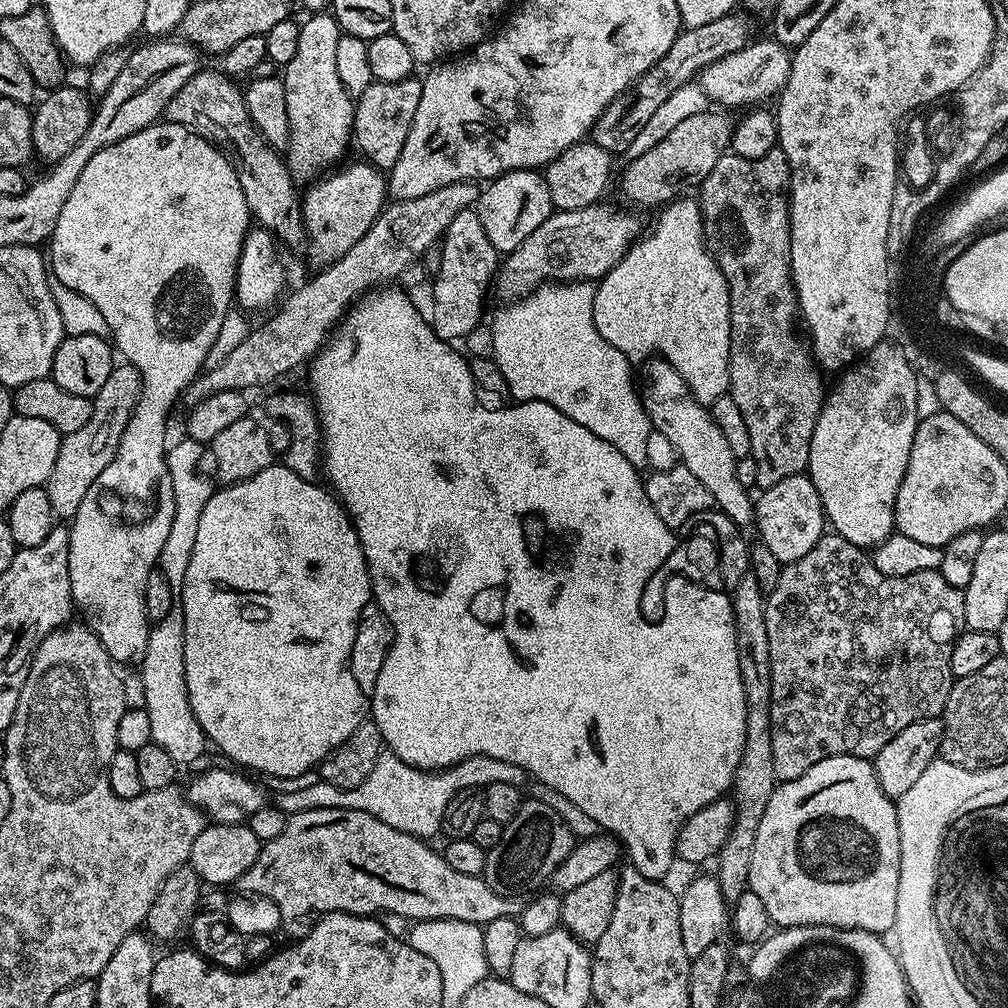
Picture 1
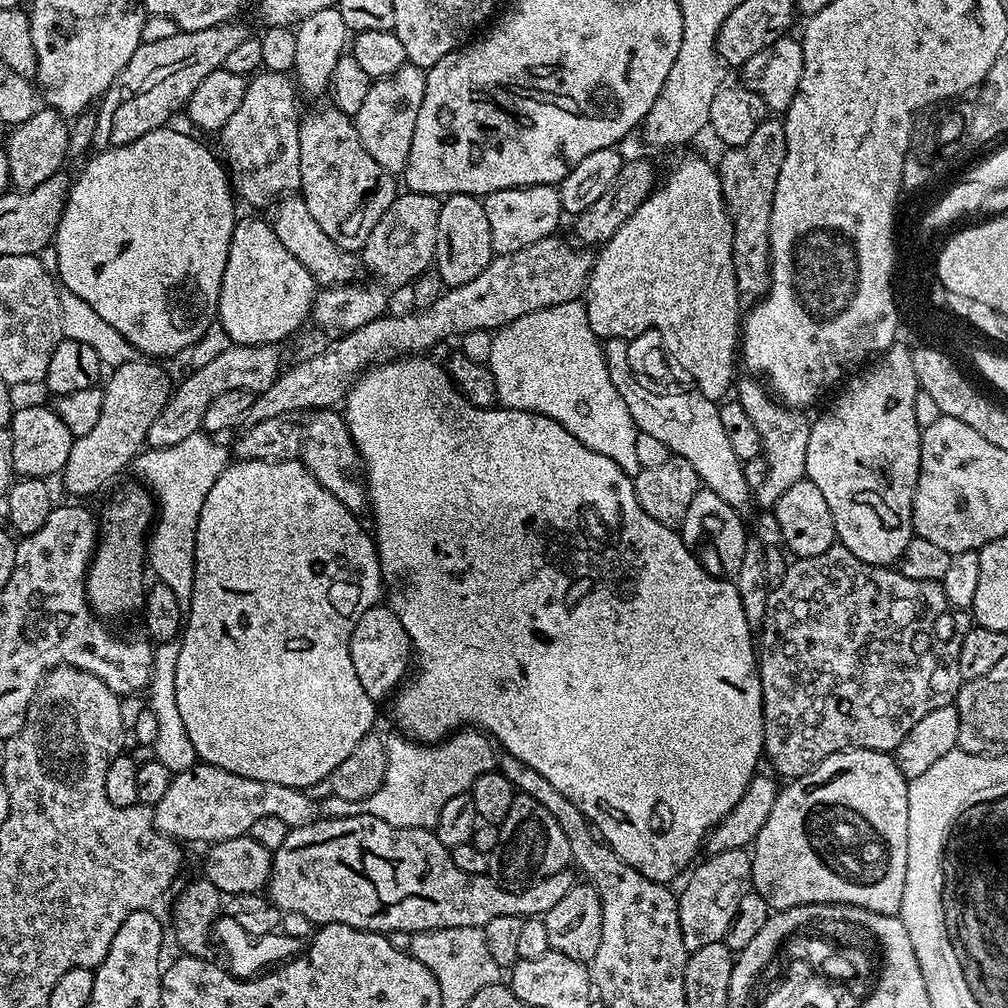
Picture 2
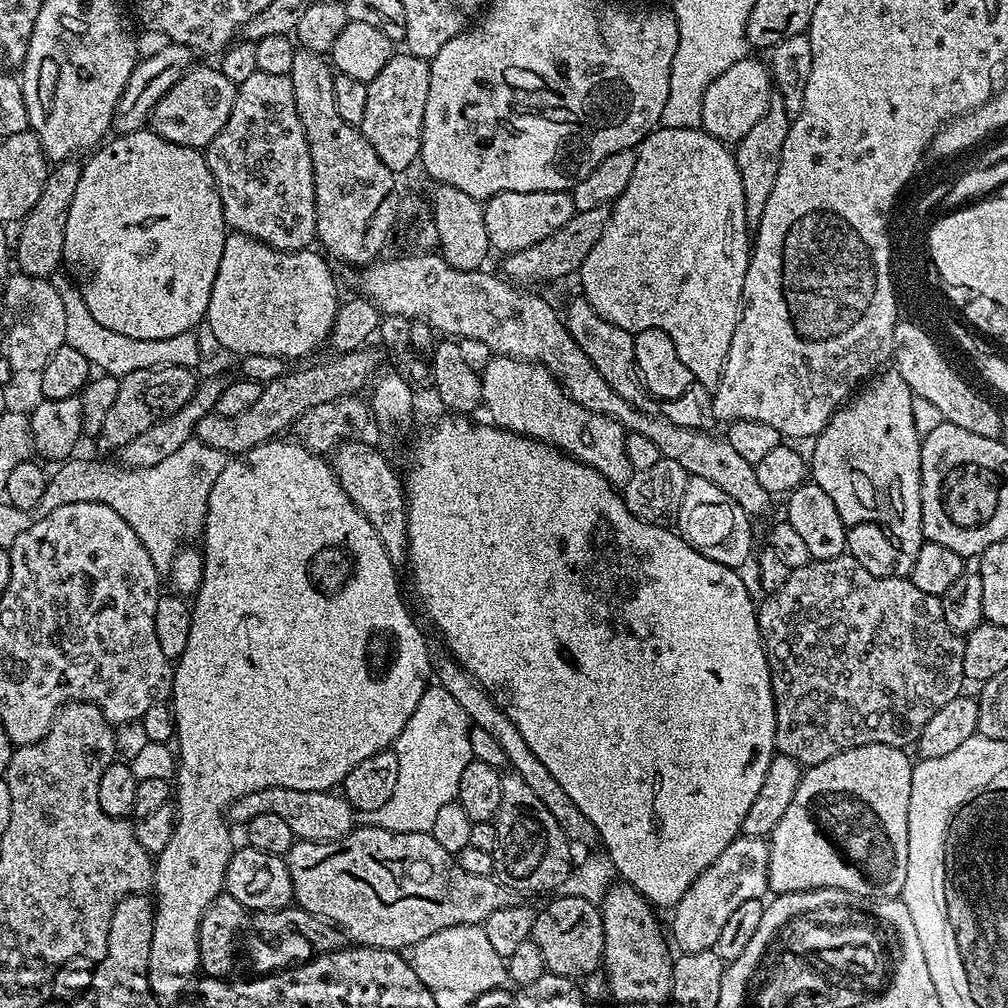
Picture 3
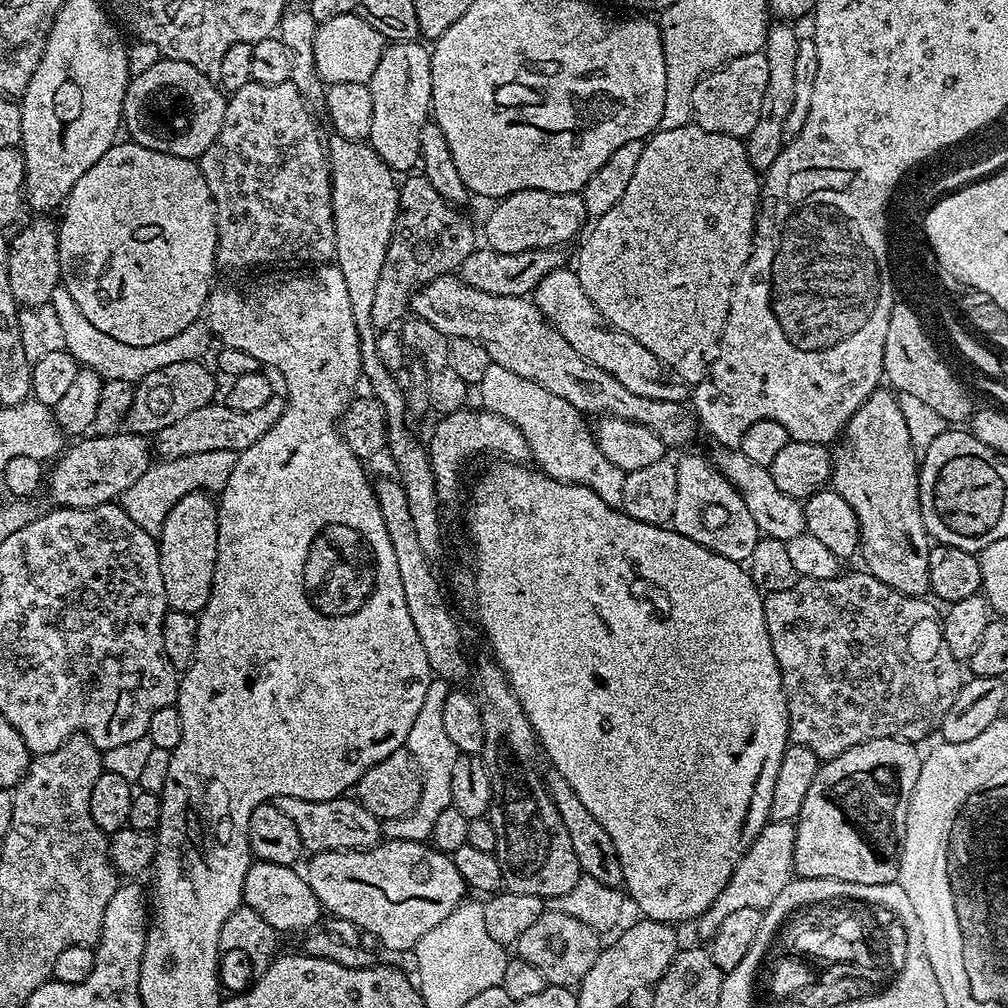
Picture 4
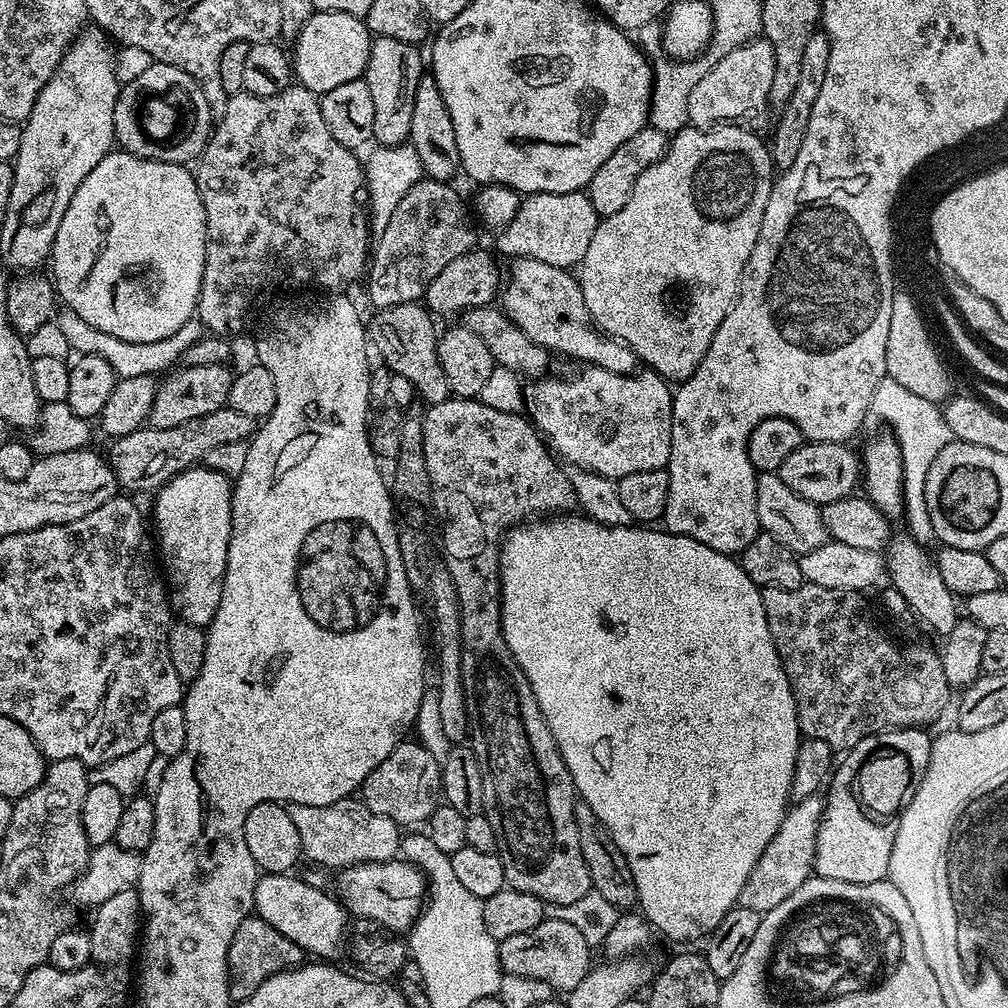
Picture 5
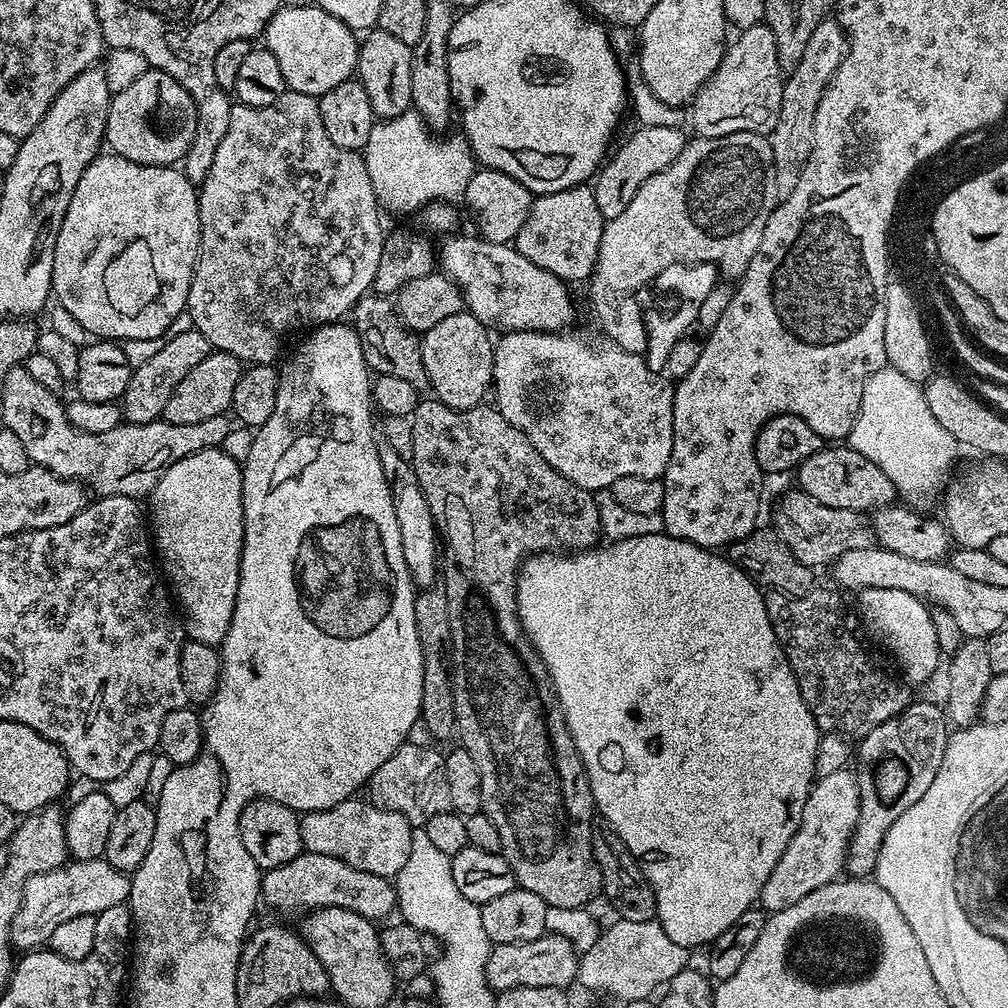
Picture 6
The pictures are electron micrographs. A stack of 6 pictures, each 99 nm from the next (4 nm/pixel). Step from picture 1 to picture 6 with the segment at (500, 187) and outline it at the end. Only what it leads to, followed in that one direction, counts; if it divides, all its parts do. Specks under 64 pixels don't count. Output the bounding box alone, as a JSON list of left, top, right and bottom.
[514,187,605,282]

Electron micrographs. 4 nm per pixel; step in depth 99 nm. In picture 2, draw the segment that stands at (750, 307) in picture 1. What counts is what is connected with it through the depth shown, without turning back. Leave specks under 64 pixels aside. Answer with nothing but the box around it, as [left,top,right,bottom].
[718,118,812,510]

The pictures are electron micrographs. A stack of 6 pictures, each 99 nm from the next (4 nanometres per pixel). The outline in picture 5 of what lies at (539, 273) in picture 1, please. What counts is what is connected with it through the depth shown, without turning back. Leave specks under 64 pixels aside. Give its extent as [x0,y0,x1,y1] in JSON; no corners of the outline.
[110,406,257,493]

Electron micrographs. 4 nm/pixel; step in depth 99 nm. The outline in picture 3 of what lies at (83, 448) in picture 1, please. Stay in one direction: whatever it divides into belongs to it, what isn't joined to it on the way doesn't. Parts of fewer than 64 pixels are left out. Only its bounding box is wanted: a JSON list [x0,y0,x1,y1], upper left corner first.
[98,366,198,450]

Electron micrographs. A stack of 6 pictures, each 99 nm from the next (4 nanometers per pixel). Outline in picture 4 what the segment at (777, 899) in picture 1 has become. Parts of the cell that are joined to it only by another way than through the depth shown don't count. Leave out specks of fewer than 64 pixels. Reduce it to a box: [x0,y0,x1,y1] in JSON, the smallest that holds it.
[792,738,921,886]

